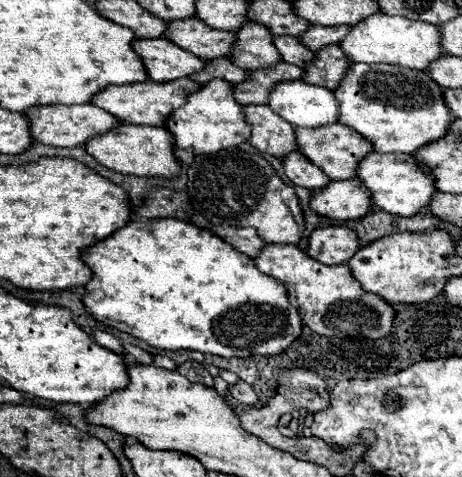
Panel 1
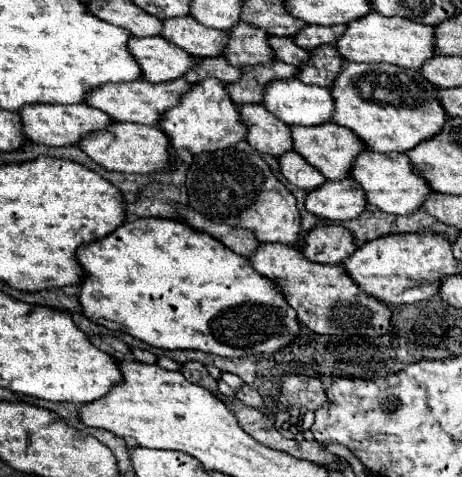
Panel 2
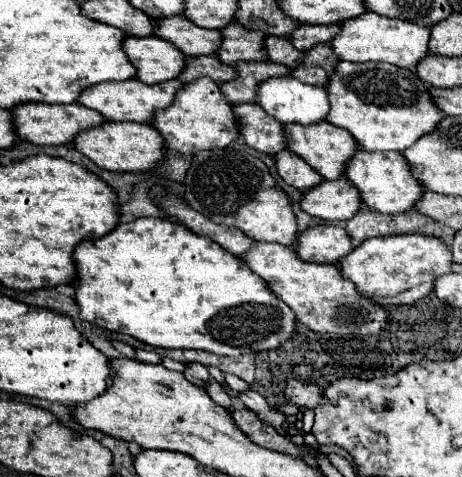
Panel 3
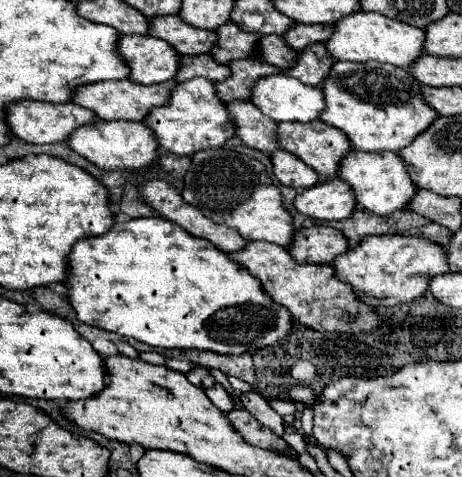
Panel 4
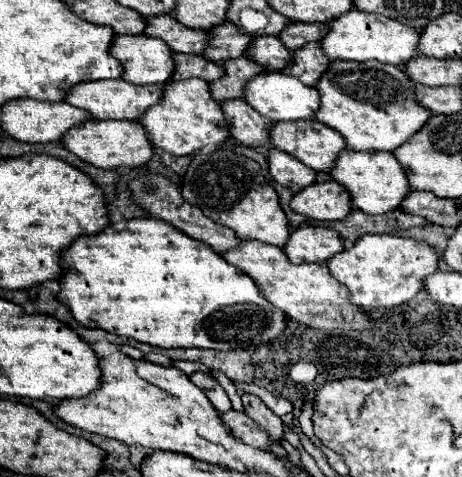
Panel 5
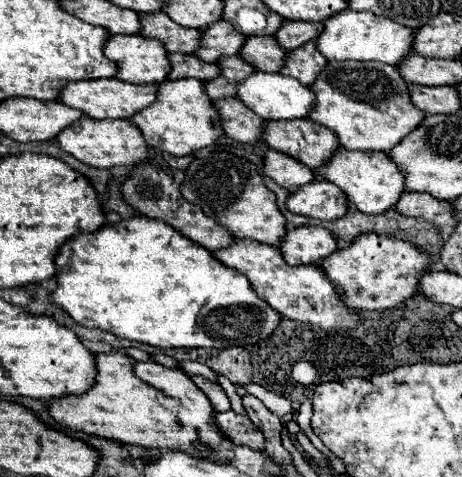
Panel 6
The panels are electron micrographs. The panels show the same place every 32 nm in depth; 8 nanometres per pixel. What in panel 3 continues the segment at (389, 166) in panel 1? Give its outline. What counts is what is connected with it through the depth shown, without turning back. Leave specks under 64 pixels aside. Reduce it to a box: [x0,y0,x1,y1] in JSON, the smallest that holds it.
[346,152,424,214]

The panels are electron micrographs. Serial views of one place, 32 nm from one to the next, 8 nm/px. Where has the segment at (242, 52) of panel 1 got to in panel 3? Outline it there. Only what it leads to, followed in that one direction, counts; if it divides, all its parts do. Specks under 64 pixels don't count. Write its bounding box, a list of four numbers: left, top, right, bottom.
[218,24,268,66]

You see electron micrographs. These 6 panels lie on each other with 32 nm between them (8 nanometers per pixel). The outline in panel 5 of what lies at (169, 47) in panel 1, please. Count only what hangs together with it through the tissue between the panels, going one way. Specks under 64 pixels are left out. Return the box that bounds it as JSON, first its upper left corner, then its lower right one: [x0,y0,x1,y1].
[110,34,174,84]

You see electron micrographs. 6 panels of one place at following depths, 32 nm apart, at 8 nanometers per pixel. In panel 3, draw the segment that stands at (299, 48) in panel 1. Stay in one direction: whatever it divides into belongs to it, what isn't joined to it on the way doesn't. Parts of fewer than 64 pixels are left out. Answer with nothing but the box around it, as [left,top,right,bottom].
[266,36,304,66]

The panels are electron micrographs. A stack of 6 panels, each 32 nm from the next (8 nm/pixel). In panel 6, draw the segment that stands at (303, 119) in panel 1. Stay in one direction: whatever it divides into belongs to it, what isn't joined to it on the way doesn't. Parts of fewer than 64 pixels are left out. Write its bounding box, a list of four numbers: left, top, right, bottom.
[238,72,316,120]

